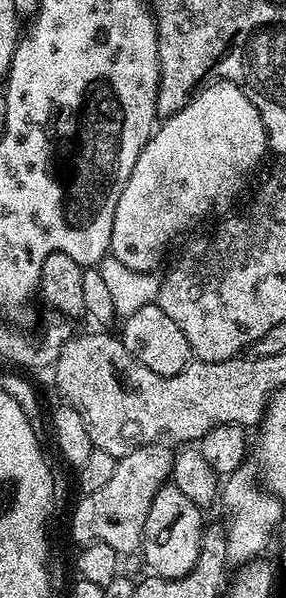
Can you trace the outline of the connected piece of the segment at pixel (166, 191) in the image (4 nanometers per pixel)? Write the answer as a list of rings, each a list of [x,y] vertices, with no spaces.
[[[214,81],[209,85],[203,86],[191,98],[190,102],[184,105],[184,109],[180,109],[175,115],[169,116],[165,120],[166,123],[157,128],[151,134],[150,140],[144,145],[144,149],[140,153],[140,157],[136,157],[136,165],[132,165],[132,173],[128,177],[128,181],[124,185],[124,193],[120,193],[120,201],[116,205],[116,217],[112,221],[112,237],[110,238],[110,250],[113,258],[124,261],[124,265],[128,265],[128,269],[136,269],[137,271],[154,271],[157,263],[161,261],[162,254],[166,251],[166,246],[177,237],[181,231],[186,231],[193,225],[197,219],[202,219],[214,206],[222,207],[225,203],[230,203],[242,191],[242,186],[246,183],[246,178],[253,173],[258,167],[258,162],[265,155],[268,155],[268,140],[266,137],[266,126],[262,120],[261,113],[256,109],[256,105],[249,100],[248,96],[242,92],[237,83],[229,81]]]

